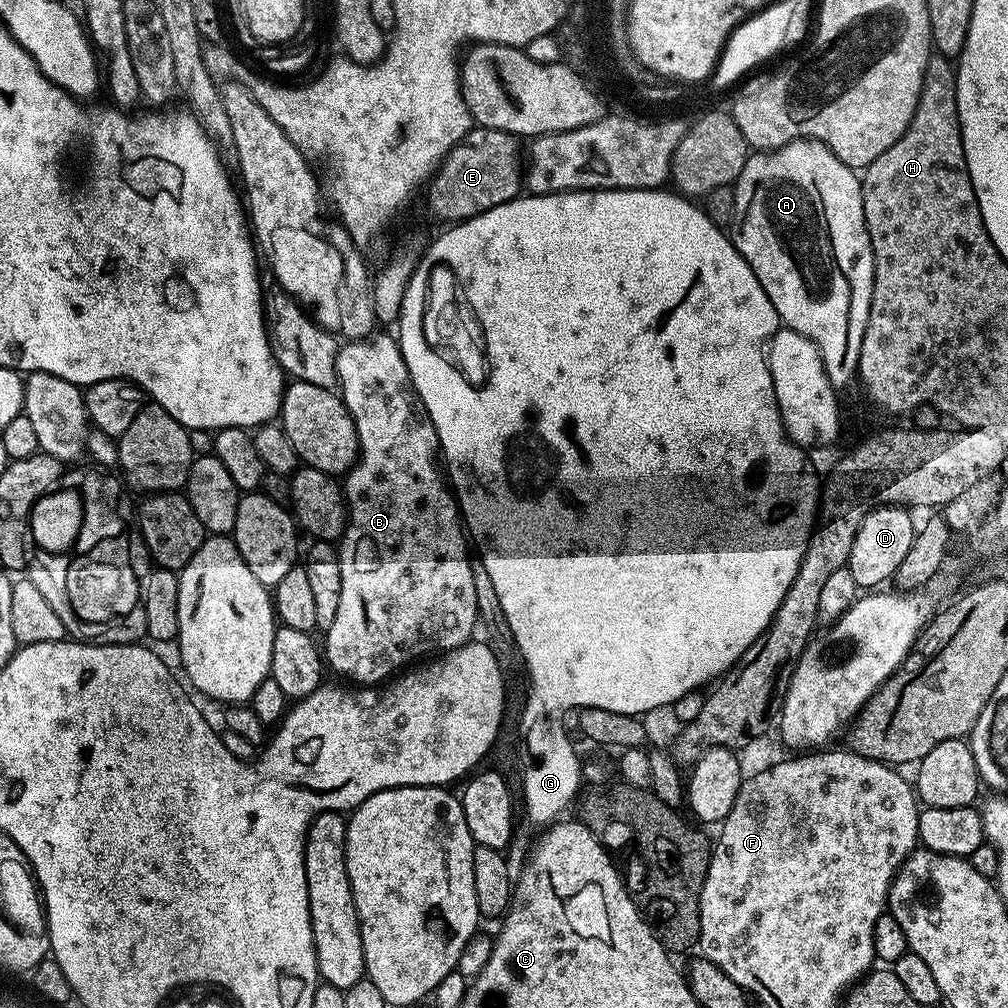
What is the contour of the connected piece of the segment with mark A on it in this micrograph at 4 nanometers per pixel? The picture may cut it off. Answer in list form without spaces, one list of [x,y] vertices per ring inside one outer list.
[[[795,140],[784,148],[760,150],[749,155],[745,168],[737,177],[737,205],[748,204],[738,220],[740,233],[734,236],[736,249],[746,258],[750,270],[762,282],[766,298],[774,302],[785,328],[793,328],[816,344],[828,381],[840,390],[855,381],[860,366],[862,338],[870,318],[872,287],[876,263],[872,242],[864,221],[862,180],[853,169],[842,163],[832,151],[817,140]]]

